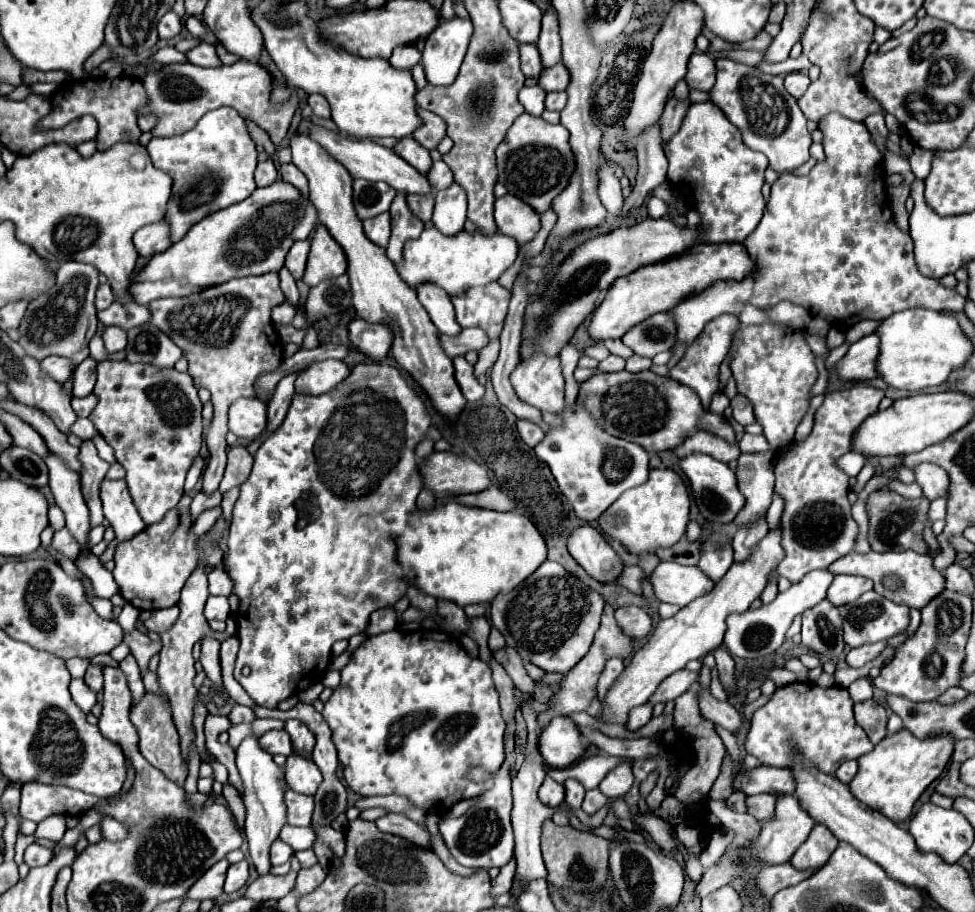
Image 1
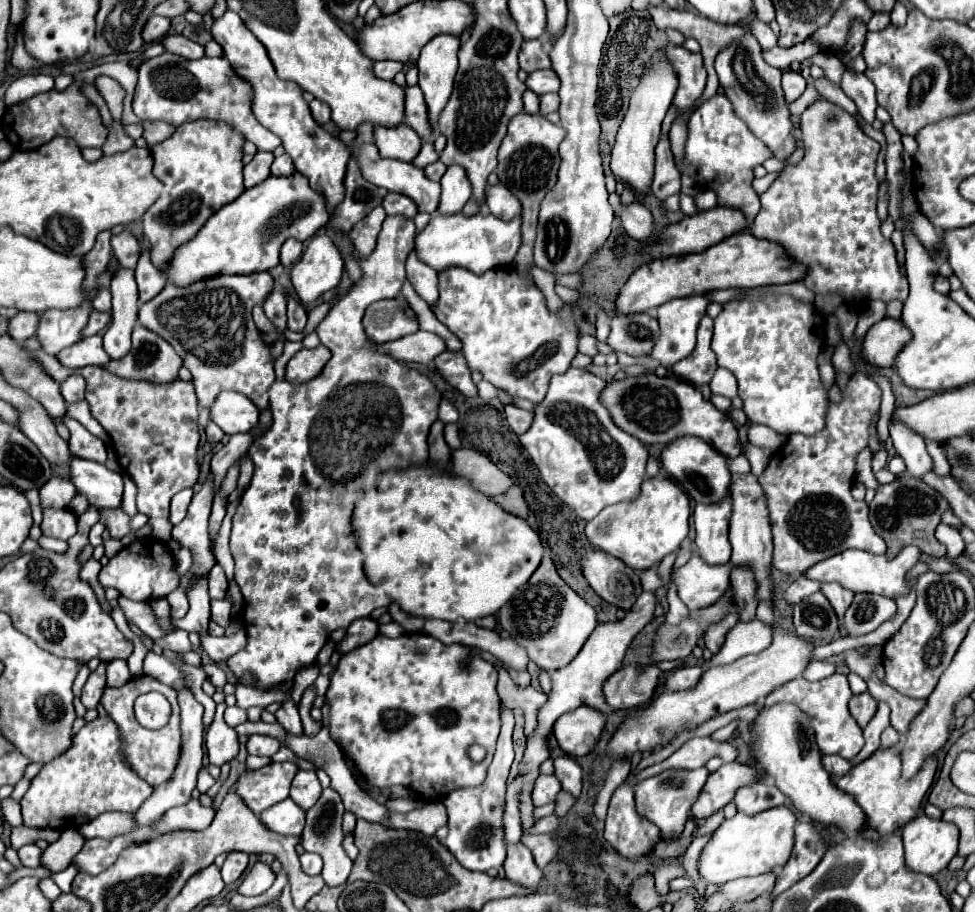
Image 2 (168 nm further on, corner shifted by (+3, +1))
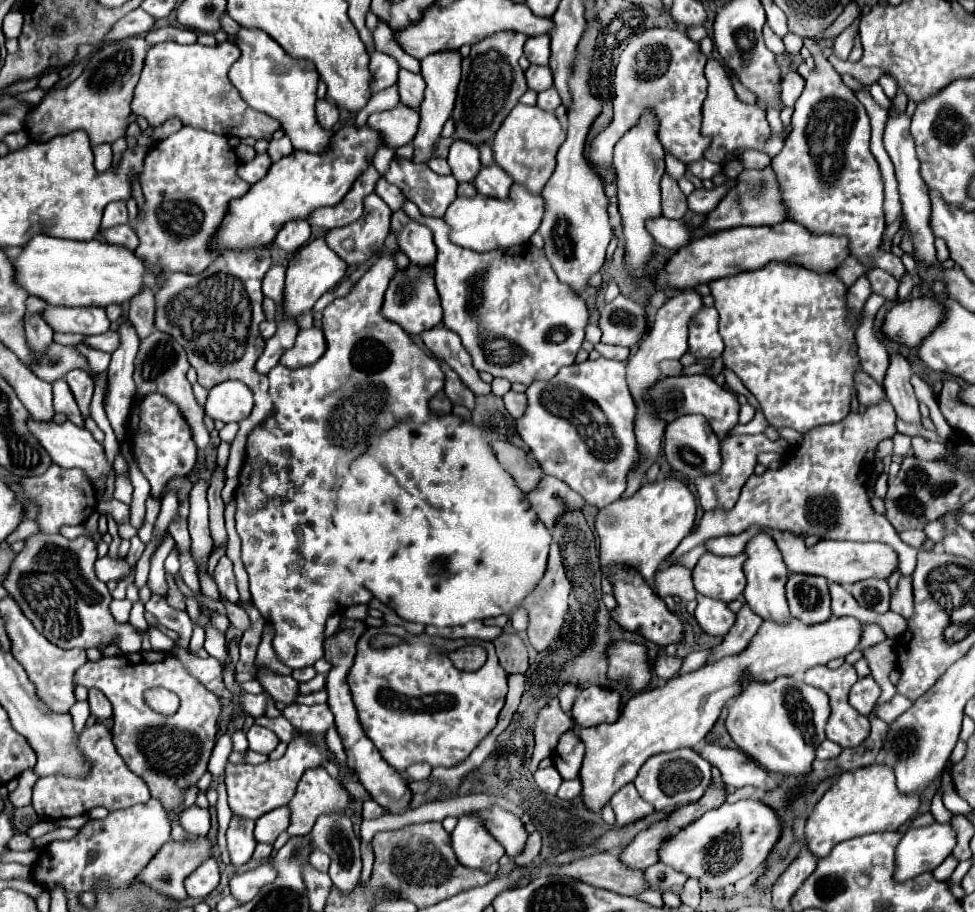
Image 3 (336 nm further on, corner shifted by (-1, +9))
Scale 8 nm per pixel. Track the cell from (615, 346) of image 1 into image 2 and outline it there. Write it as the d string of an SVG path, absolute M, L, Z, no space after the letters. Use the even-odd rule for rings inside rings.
M601 312L597 316L597 340L599 342L605 342L605 338L609 336L609 326L611 326L611 316L607 316L605 312Z

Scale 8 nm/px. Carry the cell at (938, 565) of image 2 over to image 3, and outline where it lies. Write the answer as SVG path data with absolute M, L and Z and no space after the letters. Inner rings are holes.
M903 530L903 532L899 532L899 536L901 536L903 542L907 542L913 548L921 548L921 544L925 540L925 532L923 530Z

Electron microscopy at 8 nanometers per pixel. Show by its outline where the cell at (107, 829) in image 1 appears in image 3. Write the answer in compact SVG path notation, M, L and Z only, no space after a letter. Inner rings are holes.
M191 806L191 808L183 810L179 822L189 834L195 834L195 836L205 836L209 832L209 828L211 828L209 810L203 810L199 806Z

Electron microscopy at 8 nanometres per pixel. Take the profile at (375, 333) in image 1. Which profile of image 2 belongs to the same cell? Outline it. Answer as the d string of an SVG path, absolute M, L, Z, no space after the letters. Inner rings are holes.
M395 298L395 300L373 302L363 316L363 328L369 340L381 344L417 332L419 324L409 304L405 300ZM377 314L379 314L379 324L377 324Z

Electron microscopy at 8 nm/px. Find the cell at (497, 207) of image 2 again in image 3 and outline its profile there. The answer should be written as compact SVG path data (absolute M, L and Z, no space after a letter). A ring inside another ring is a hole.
M491 164L491 166L481 166L477 178L473 178L473 184L475 184L477 192L483 196L505 198L509 194L513 180L497 164Z

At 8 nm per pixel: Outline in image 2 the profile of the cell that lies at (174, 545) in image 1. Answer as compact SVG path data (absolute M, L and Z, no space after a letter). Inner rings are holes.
M147 536L147 538L139 538L139 540L131 542L117 556L113 556L109 560L109 564L101 568L99 582L103 584L103 588L111 586L111 588L119 590L121 596L125 596L129 600L151 602L157 598L165 598L173 590L177 590L179 572L177 572L177 562L175 562L173 554L169 552L167 544L153 536Z

